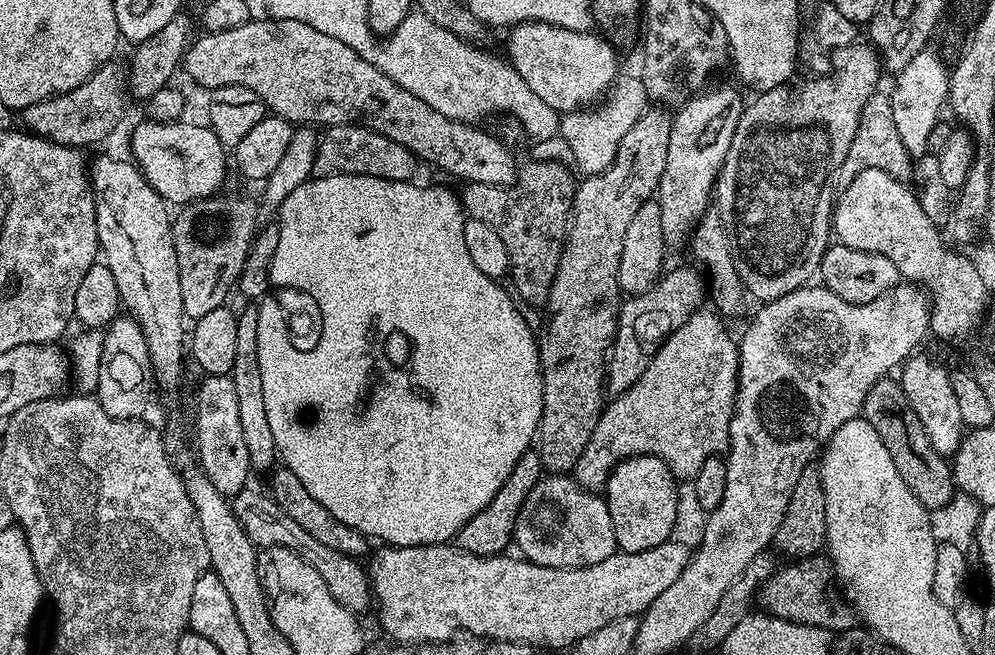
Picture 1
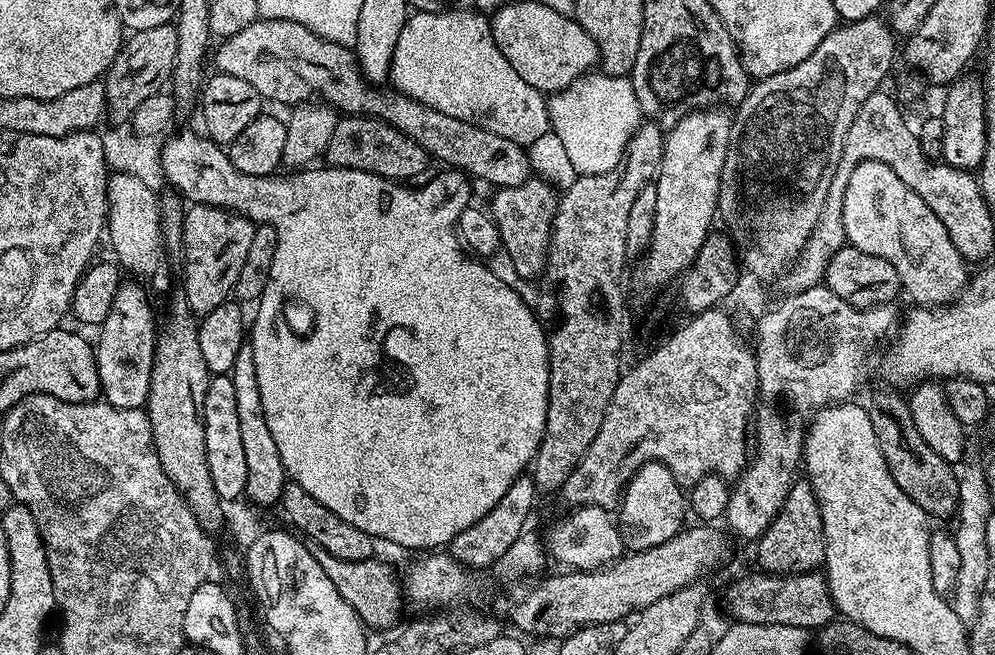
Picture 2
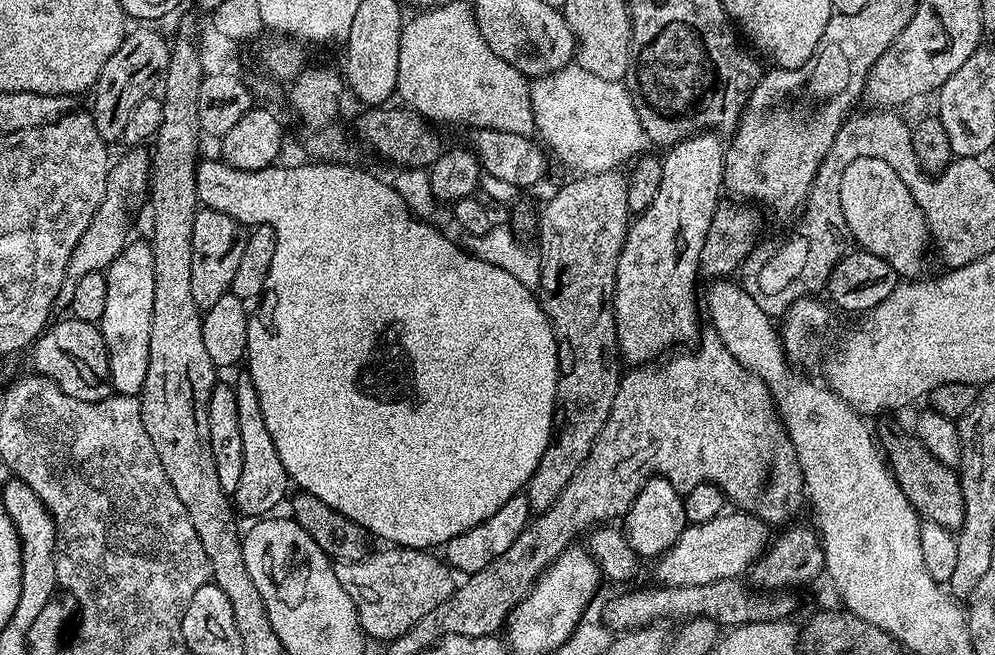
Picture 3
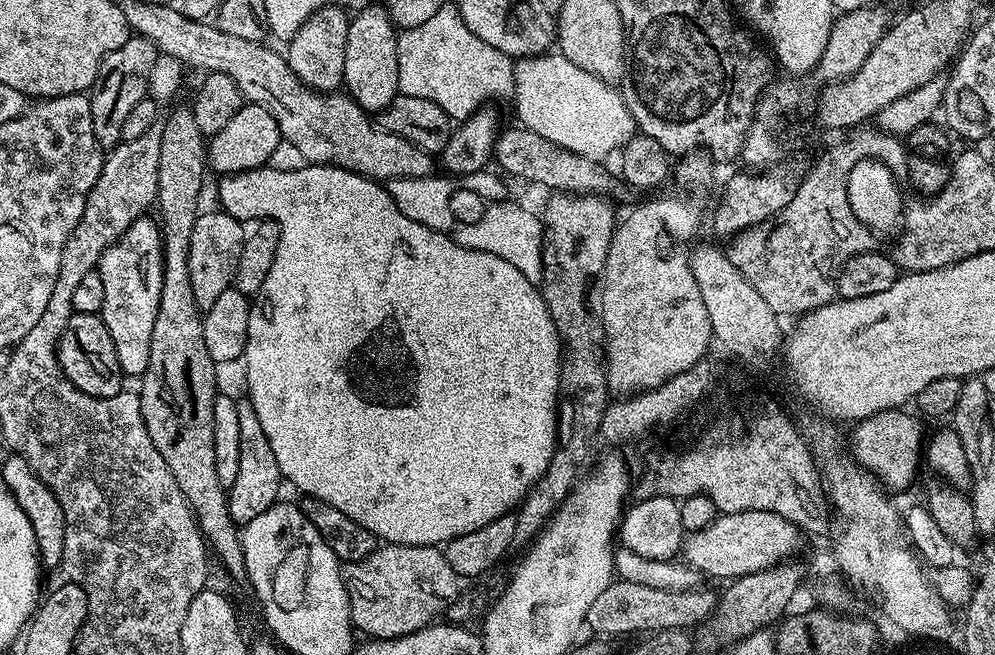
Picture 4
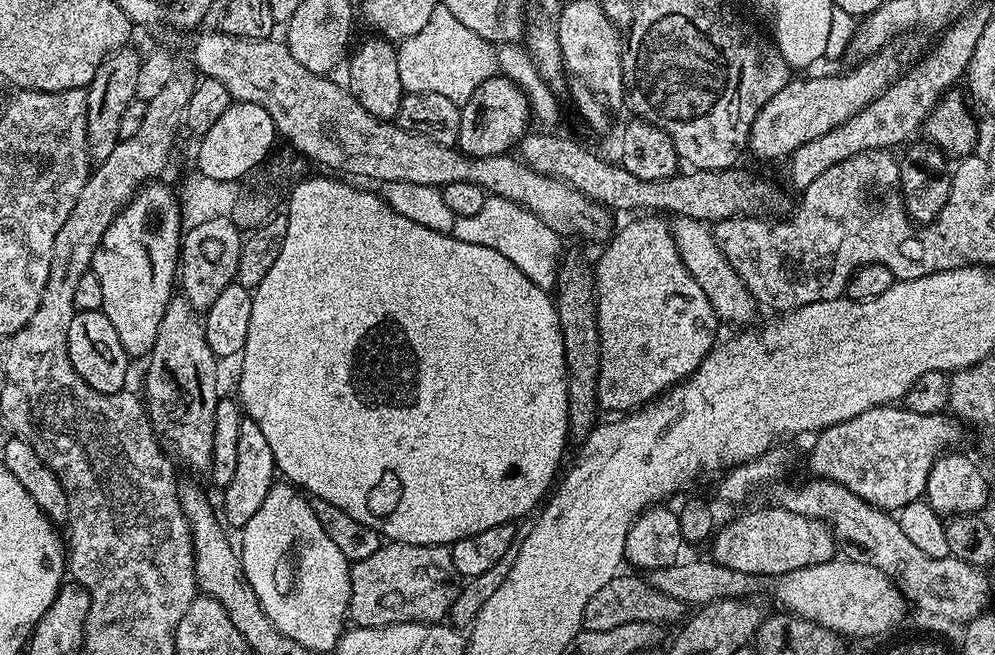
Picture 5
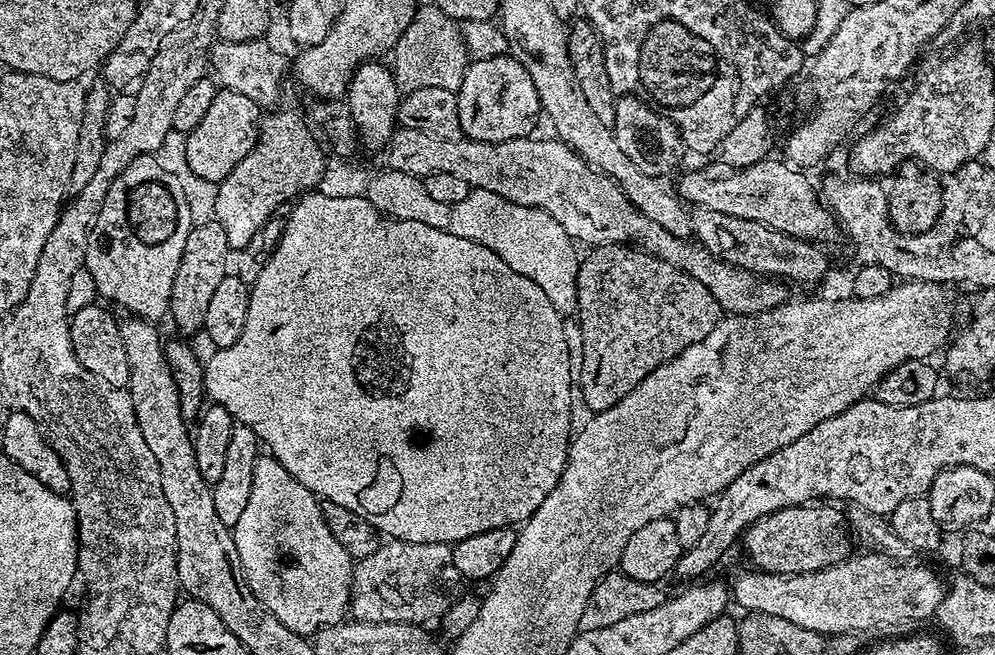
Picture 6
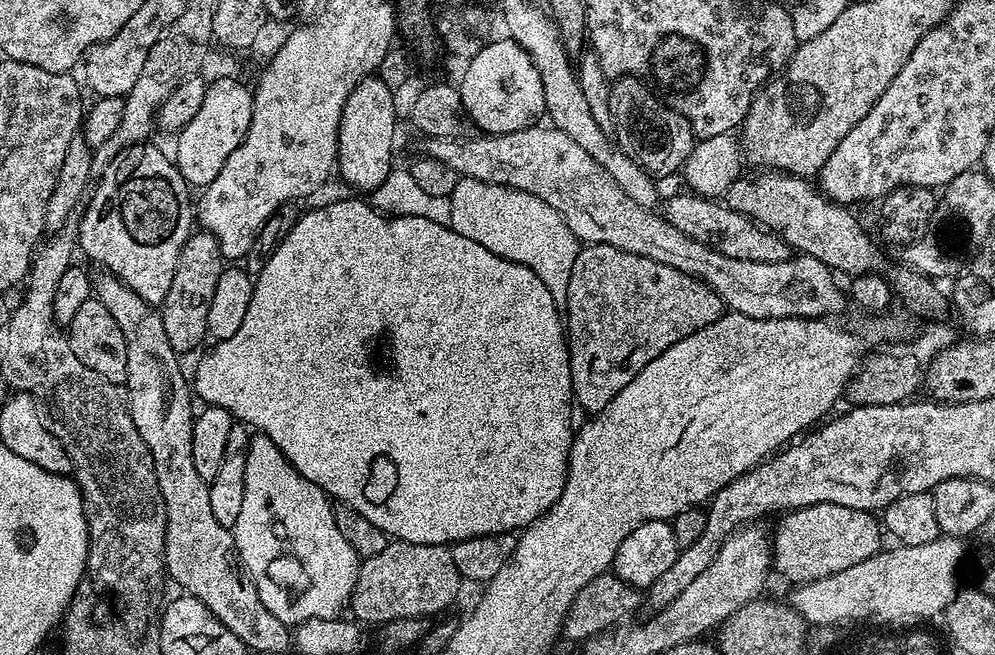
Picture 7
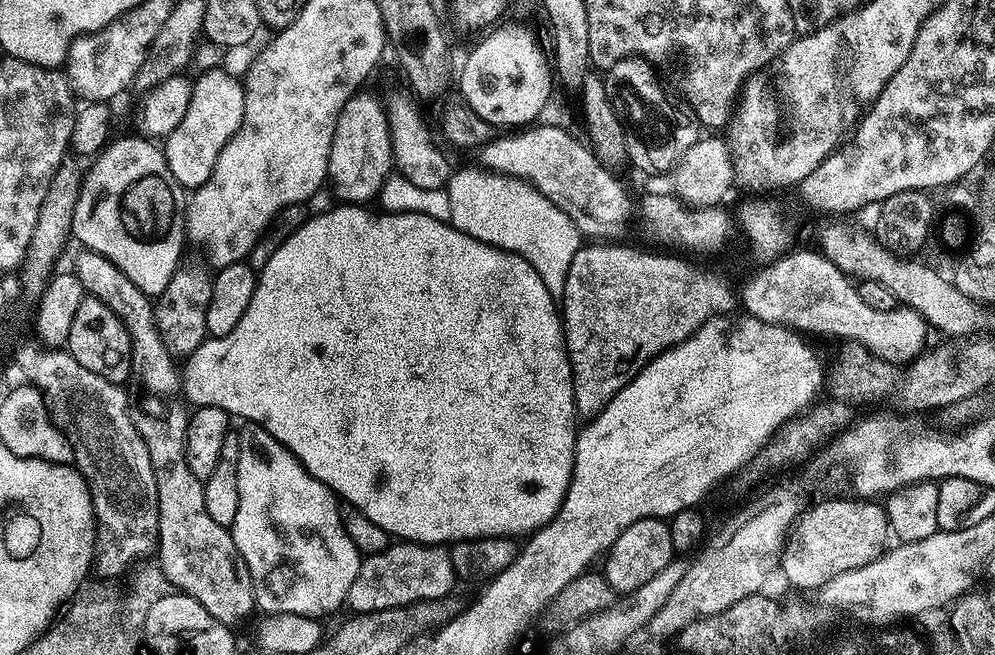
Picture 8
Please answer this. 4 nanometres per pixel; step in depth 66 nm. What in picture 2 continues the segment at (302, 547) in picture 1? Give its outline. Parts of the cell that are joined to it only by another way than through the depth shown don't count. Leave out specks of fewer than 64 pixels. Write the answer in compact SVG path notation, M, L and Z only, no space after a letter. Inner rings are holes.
M317 547L312 548L312 553L314 558L318 558L318 566L326 570L326 578L334 582L334 590L338 590L342 598L346 598L348 605L356 611L358 618L369 629L392 627L395 629L401 623L400 611L403 610L404 604L406 605L406 596L402 591L401 581L392 573L390 565L383 564L379 558L362 562L346 562L342 558L334 558L326 554L326 550Z

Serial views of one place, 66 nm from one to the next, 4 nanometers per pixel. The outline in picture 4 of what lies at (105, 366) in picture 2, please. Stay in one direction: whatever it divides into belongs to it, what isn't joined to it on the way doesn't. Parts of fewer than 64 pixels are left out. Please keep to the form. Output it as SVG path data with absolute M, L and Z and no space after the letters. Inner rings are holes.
M141 218L135 220L133 224L126 229L120 236L120 239L115 240L114 243L108 247L102 254L98 265L98 271L102 278L102 291L105 296L102 297L102 306L100 307L99 315L103 316L106 322L106 330L110 330L110 338L114 338L114 350L118 350L118 366L121 373L125 377L133 376L139 378L143 376L146 366L150 362L150 334L154 334L154 318L158 318L158 298L162 294L162 270L164 269L164 237L160 235L160 225L155 219L147 220L148 218Z

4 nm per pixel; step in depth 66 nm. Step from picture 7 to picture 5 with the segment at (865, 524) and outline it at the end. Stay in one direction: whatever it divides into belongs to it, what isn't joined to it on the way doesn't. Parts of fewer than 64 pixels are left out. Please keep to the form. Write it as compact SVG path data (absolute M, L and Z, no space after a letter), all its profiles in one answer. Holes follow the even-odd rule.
M782 506L760 508L732 520L711 537L711 559L739 572L750 572L761 578L775 578L790 570L802 570L807 564L833 559L838 541L832 529L822 520L796 514Z

